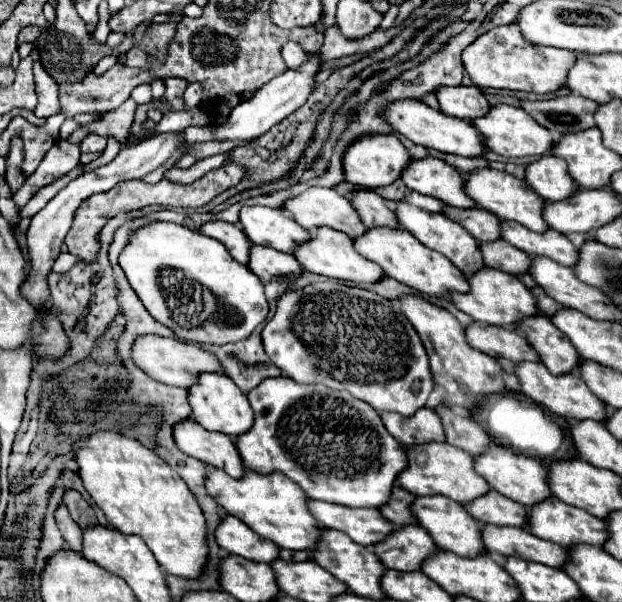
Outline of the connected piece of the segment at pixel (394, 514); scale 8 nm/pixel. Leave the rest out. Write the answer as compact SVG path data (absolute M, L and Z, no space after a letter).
M394 486L392 492L390 492L390 498L388 498L388 504L380 506L380 514L386 516L386 520L390 520L394 526L404 526L404 524L416 524L414 516L408 514L410 510L410 504L414 502L414 496L406 492L404 488L400 486Z

